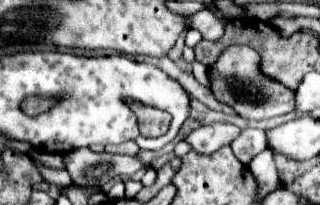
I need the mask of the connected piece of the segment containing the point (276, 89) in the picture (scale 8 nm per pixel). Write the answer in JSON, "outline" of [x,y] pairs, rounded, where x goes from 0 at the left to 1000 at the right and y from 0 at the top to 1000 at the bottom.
{"outline":[[[725,220],[706,239],[675,317],[650,346],[656,405],[663,405],[663,454],[675,463],[681,493],[719,512],[750,571],[763,580],[844,580],[863,561],[888,561],[919,532],[919,444],[875,415],[869,395],[850,395],[825,376],[806,346],[813,268],[769,220]]]}

